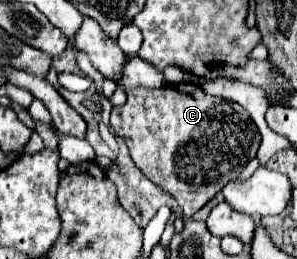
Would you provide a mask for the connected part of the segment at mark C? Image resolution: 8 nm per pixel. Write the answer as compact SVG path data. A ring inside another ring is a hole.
M191 83L163 85L155 89L129 89L127 103L113 107L111 129L127 143L135 165L155 183L169 191L183 209L183 217L189 219L203 203L215 197L225 183L237 179L245 165L257 155L261 135L257 125L251 121L247 109L235 101L213 97L201 87Z

